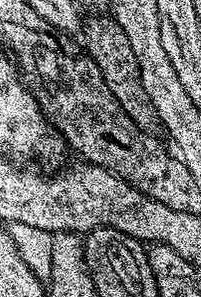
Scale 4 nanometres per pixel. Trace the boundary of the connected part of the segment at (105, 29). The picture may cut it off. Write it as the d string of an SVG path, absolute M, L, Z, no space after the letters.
M111 16L89 18L92 19L89 22L87 19L82 26L85 42L83 45L86 47L86 53L94 60L94 64L98 64L98 72L102 72L102 80L106 88L110 88L110 96L118 100L122 112L126 112L126 116L130 116L130 120L134 120L134 124L138 124L140 130L155 131L158 123L154 104L150 104L150 96L146 96L146 88L142 88L142 71L138 69L138 60L130 48L130 39L127 38L126 32L118 28L118 24Z

